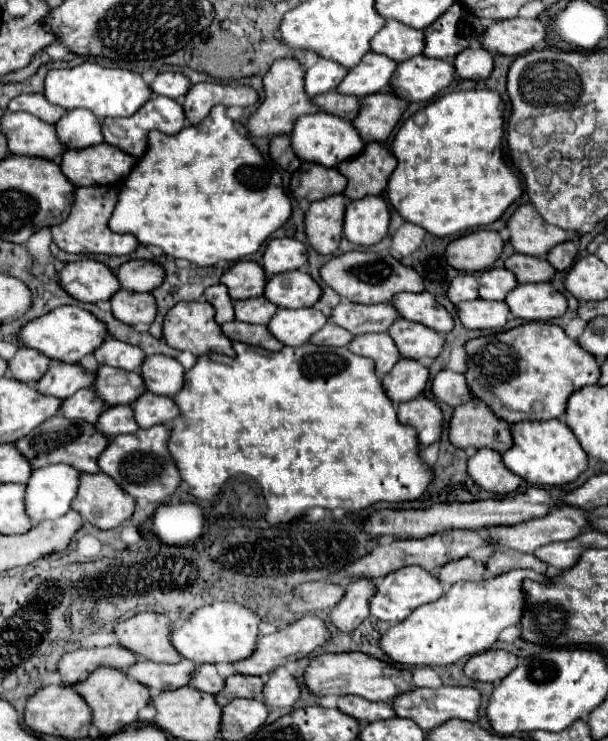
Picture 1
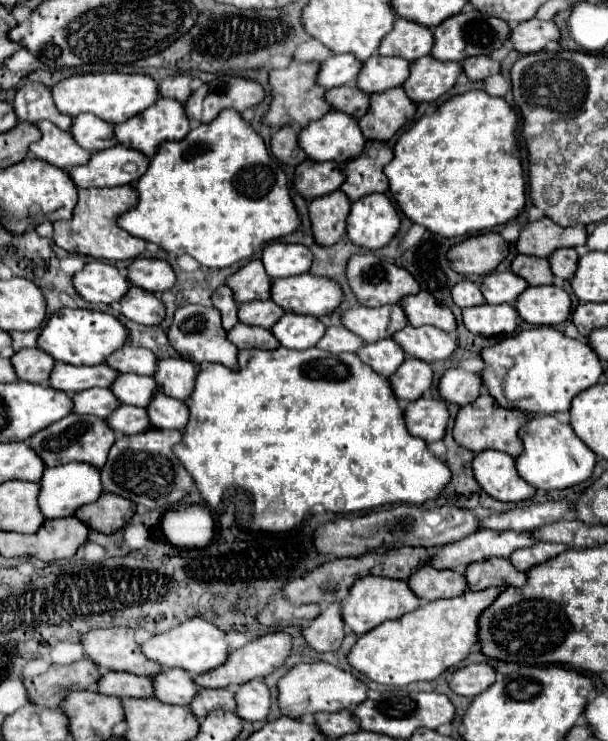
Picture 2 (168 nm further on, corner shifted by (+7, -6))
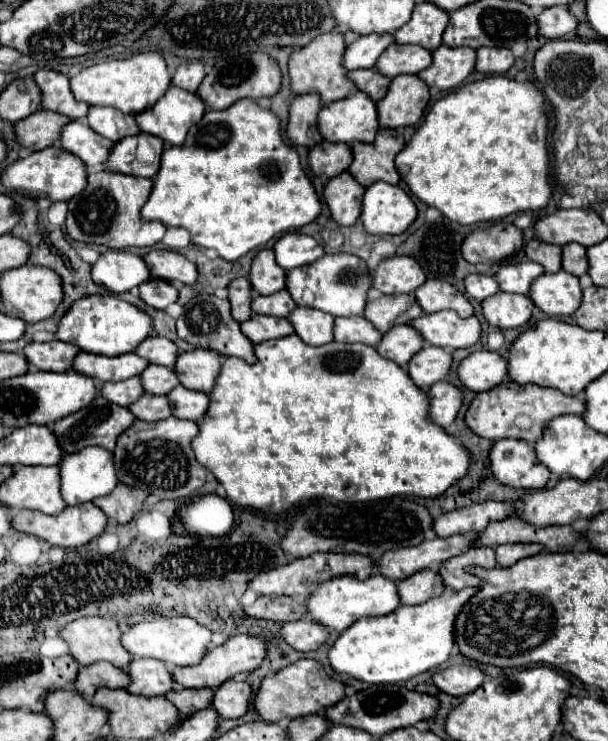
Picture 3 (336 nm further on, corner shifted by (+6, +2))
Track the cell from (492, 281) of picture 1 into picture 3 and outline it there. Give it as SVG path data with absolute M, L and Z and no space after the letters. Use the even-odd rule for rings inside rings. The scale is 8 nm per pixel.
M518 262L518 264L502 264L500 270L496 272L496 280L500 284L500 290L504 292L514 292L514 294L528 294L530 284L544 274L542 266L536 262Z

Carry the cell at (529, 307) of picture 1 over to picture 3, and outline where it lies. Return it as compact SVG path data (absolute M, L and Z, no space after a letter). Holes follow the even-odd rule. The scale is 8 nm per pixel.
M564 270L556 274L542 274L534 280L530 298L548 316L572 316L582 304L580 280Z

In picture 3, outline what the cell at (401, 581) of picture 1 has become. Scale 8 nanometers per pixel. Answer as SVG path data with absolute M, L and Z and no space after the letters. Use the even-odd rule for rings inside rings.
M372 574L366 580L356 580L352 576L342 576L342 578L332 578L332 580L320 582L318 590L312 592L306 600L308 618L312 622L322 624L326 628L332 628L336 632L346 630L346 626L350 626L350 622L356 622L358 618L390 614L398 606L400 606L400 598L398 598L396 582L392 582L392 580L388 580L380 574Z

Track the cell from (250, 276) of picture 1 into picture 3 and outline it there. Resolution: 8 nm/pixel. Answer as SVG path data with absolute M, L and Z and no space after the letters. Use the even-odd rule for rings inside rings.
M260 250L252 260L250 282L258 294L274 294L286 288L286 272L276 264L274 250Z

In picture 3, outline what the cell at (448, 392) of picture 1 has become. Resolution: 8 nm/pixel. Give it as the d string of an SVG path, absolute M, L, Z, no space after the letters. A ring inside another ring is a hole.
M480 350L462 360L458 368L458 378L466 388L474 392L484 392L508 378L508 362L498 352Z

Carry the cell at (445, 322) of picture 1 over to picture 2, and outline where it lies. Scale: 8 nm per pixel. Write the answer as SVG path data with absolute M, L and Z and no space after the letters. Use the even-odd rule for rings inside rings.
M419 292L415 296L401 298L399 306L403 308L407 322L413 326L435 326L449 334L455 332L455 316L447 306L435 302L429 292Z

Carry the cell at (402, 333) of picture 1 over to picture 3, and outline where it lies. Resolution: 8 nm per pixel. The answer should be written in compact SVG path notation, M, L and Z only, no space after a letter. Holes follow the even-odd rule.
M442 310L434 314L424 314L410 322L428 344L442 346L442 348L470 348L478 342L482 326L476 316L460 318L454 310Z

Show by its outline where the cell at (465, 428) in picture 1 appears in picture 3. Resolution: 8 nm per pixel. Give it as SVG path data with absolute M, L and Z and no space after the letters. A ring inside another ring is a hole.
M504 380L500 386L476 394L472 400L464 420L468 428L488 440L502 440L502 438L518 438L534 444L542 434L546 424L562 414L582 414L586 408L584 398L576 396L566 396L554 388L542 388L542 386L522 386L512 380Z

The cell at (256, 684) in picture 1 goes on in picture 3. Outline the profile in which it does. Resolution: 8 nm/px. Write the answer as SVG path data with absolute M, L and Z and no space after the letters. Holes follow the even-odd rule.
M172 690L170 694L166 694L166 698L170 698L170 702L174 702L174 706L178 706L178 712L184 716L194 714L196 710L208 708L212 704L212 690Z

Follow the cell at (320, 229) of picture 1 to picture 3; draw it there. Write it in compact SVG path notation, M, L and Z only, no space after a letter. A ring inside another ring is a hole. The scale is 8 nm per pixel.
M348 172L328 180L324 188L324 202L340 226L352 226L360 218L364 190L366 188L360 186Z

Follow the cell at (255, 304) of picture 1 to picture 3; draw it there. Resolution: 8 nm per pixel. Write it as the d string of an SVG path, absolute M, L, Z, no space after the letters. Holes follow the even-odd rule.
M288 290L274 292L270 296L256 296L252 302L254 314L266 314L266 316L288 316L298 304L290 296Z

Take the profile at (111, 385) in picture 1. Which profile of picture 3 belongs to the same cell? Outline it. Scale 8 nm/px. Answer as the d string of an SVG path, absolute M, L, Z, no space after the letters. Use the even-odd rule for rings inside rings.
M150 364L144 372L142 372L142 384L144 390L150 394L168 394L172 388L176 388L178 376L174 372L174 368L166 368L166 366L154 366Z

